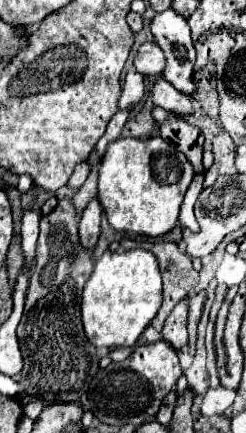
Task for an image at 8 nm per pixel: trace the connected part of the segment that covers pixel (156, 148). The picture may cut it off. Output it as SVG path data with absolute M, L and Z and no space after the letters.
M162 137L148 141L116 139L108 145L98 179L98 199L104 207L110 227L142 237L162 237L170 233L180 215L180 205L188 185L194 179L194 167L188 157L168 145Z

